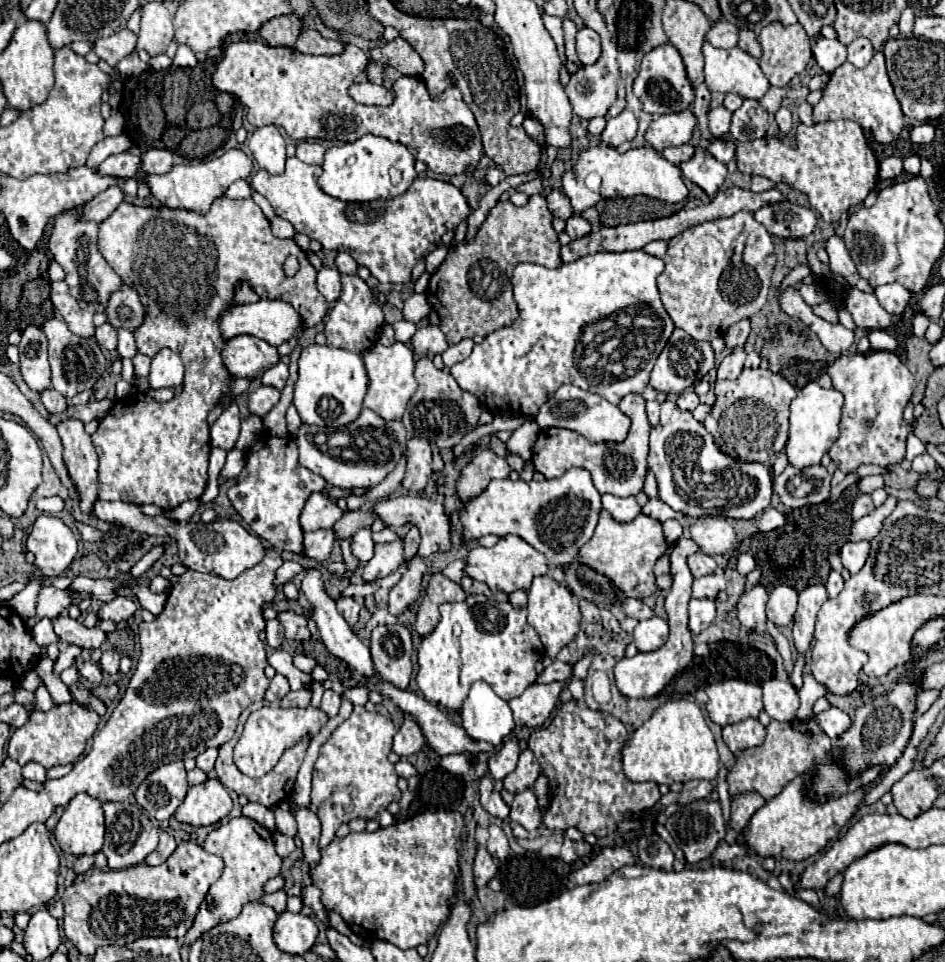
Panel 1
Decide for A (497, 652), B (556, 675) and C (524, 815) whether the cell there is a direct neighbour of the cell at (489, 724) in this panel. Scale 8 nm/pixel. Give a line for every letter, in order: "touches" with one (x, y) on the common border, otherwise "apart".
A: touches (491, 689)
B: apart
C: apart

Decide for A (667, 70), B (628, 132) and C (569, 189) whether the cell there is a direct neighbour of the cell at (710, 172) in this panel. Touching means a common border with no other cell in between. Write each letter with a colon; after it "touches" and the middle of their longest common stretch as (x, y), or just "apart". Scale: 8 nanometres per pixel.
A: apart
B: apart
C: touches (681, 171)

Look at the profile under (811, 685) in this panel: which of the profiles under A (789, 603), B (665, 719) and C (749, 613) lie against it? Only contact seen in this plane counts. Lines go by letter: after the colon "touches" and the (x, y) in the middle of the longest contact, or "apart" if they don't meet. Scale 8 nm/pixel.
A: apart
B: apart
C: apart

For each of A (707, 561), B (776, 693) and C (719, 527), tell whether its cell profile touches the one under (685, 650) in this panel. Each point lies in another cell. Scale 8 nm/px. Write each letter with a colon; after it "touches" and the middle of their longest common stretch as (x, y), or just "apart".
A: touches (689, 566)
B: apart
C: touches (694, 541)

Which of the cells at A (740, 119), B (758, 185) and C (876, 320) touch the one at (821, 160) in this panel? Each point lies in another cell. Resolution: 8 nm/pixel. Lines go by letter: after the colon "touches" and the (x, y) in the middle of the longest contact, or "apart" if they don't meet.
A: touches (751, 140)
B: touches (765, 177)
C: apart

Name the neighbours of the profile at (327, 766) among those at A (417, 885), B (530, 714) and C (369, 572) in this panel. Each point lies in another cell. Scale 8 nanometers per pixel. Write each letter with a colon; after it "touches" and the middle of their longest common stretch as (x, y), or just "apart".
A: touches (328, 843)
B: apart
C: apart

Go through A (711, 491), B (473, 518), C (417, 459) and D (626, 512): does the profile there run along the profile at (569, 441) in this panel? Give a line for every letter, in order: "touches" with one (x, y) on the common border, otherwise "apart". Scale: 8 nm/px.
A: touches (648, 448)
B: touches (584, 470)
C: apart
D: touches (618, 495)

